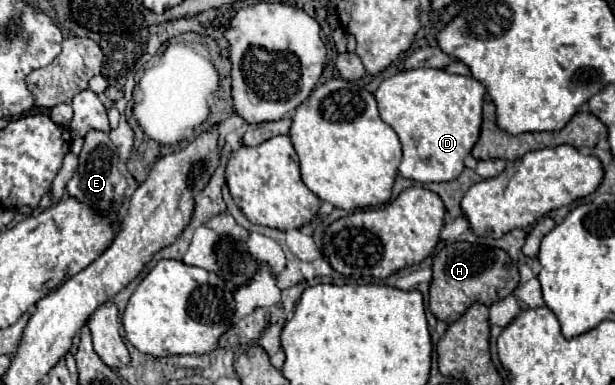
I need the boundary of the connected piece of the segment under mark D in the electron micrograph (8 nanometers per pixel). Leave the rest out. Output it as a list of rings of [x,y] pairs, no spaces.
[[[436,68],[398,72],[376,90],[380,118],[394,128],[402,144],[400,176],[422,184],[448,182],[462,174],[464,158],[480,134],[484,86],[472,76],[456,76]]]

